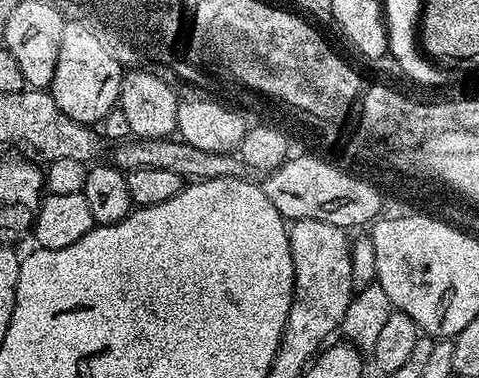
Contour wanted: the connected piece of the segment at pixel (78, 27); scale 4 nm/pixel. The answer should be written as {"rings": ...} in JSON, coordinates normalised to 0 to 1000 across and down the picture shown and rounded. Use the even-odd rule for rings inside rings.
{"rings":[[[140,56],[134,74],[125,151],[117,159],[117,190],[100,235],[117,265],[117,286],[125,286],[134,307],[150,307],[150,317],[177,333],[196,333],[248,278],[259,175],[246,167],[248,146],[232,130],[223,103],[213,103],[177,56],[157,56]]]}

